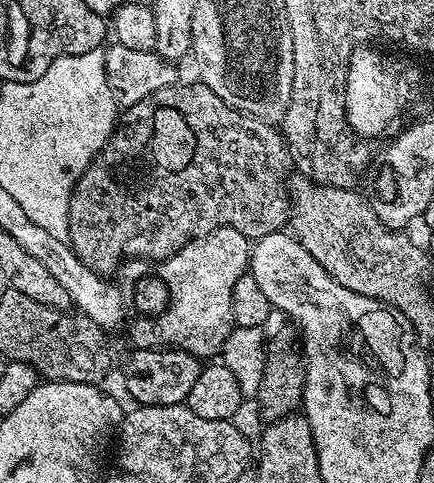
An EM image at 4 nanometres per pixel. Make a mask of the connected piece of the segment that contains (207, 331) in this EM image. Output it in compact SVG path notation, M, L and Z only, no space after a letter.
M217 227L202 239L185 243L166 259L127 258L120 268L120 290L128 308L133 346L138 349L147 346L146 295L170 295L166 308L158 315L158 335L163 344L199 357L217 356L232 330L232 285L247 274L251 246L251 240L246 239L244 233L231 227Z

